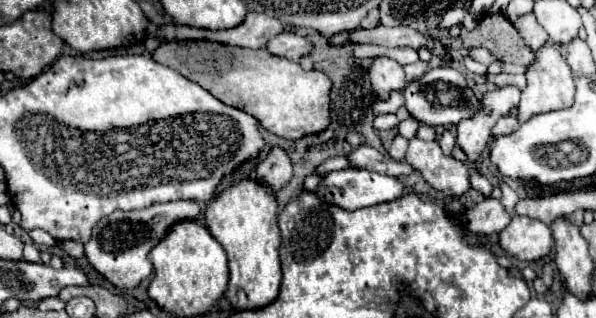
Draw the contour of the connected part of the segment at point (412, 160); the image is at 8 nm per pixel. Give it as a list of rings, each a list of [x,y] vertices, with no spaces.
[[[412,138],[405,161],[422,174],[422,178],[438,192],[458,198],[470,188],[470,164],[446,156],[438,142]]]

